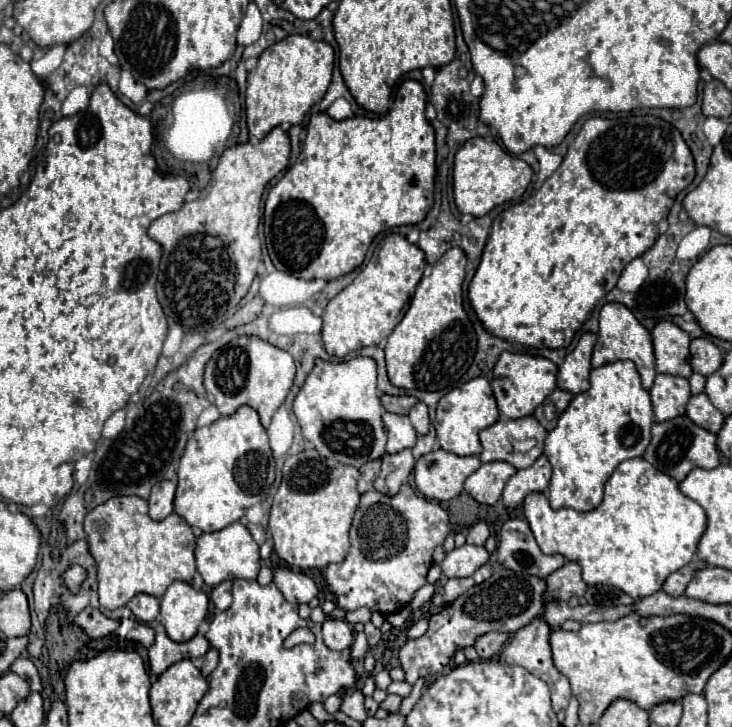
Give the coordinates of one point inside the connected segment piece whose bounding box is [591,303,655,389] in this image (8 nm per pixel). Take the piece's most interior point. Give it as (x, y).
(621, 336)

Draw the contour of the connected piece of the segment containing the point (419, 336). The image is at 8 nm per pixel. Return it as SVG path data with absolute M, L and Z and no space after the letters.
M451 247L437 263L429 277L423 277L409 303L401 323L393 329L385 345L387 373L395 387L439 391L457 385L459 377L469 369L477 335L473 323L463 309L463 279L467 255L459 247Z

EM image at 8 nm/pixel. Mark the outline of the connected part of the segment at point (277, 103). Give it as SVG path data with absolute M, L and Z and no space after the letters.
M289 35L267 47L259 63L247 77L247 127L257 139L263 139L281 123L297 125L305 113L323 99L333 73L333 47L327 41L315 41L309 35Z

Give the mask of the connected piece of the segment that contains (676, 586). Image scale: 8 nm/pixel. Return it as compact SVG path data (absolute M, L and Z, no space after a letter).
M693 561L693 563L689 563L689 565L681 567L679 571L671 573L671 575L665 579L665 583L663 583L663 591L665 591L667 595L671 595L671 597L683 595L687 583L691 581L691 573L695 573L695 569L697 569L697 567L703 567L703 565L707 565L707 563L703 563L703 561Z

